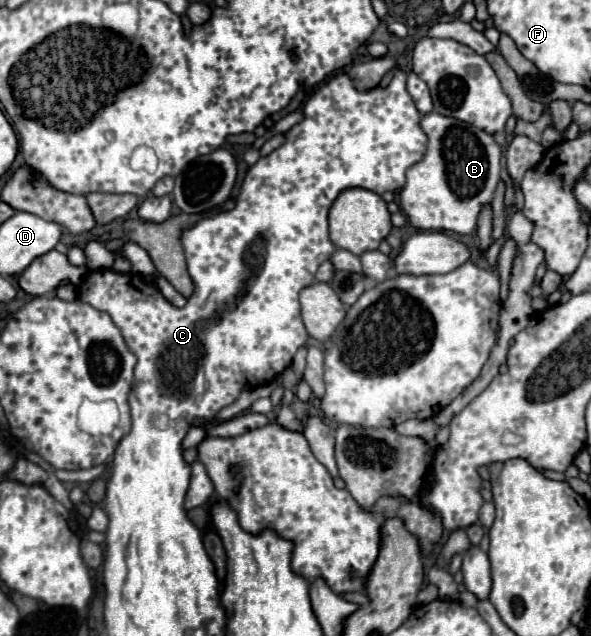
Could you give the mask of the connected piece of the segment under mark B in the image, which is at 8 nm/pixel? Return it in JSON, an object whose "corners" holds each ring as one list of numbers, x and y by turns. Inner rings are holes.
{"corners":[[439,113,425,115,421,127,429,137,427,153,407,171,407,183,399,193,401,211,417,229,473,235,479,213,493,201,499,183,501,147,493,135]]}

